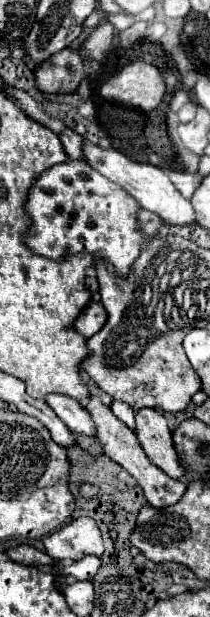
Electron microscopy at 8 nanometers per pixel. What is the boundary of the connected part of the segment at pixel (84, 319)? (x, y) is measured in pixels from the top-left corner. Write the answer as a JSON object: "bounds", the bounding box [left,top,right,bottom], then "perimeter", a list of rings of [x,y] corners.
{"bounds":[76,302,106,336],"perimeter":[[[92,302],[76,320],[76,330],[82,332],[82,336],[94,336],[100,332],[100,328],[106,324],[106,308],[100,302]]]}

